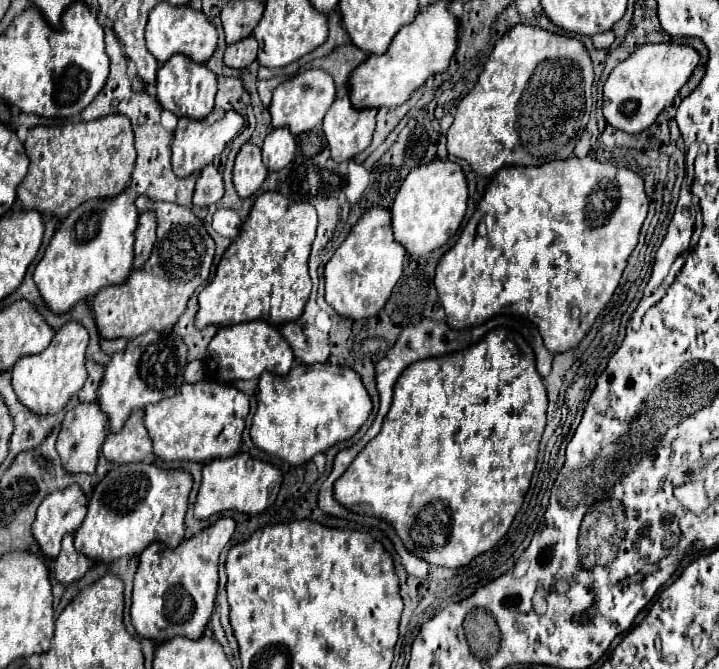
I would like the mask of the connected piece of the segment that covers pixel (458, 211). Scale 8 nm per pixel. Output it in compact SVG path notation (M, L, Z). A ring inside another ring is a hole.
M433 159L427 165L415 167L403 181L391 207L395 239L411 257L421 257L443 247L459 229L467 211L467 179L459 163Z

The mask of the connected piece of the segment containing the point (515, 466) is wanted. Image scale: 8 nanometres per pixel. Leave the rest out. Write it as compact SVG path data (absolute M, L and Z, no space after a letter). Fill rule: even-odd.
M493 329L491 333L485 335L485 351L483 351L483 339L481 339L479 343L475 343L463 351L457 351L451 355L441 355L435 359L423 359L419 363L411 363L411 367L407 367L395 383L393 405L385 417L381 433L369 441L369 445L353 459L351 467L335 481L335 499L337 499L337 503L341 503L343 507L347 507L353 513L371 515L371 517L385 519L387 523L391 523L393 529L397 531L397 535L401 537L403 545L407 547L407 551L425 559L429 565L463 567L477 555L489 551L509 531L513 517L521 509L523 499L529 491L531 475L535 471L539 441L541 441L545 425L547 425L545 411L547 411L547 391L545 391L541 375L535 371L535 359L533 359L531 345L515 333L497 333L497 329Z

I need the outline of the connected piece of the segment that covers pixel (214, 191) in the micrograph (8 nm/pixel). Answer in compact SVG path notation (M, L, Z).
M207 165L195 185L195 195L193 195L193 207L209 207L221 201L223 197L223 179L221 173L213 167Z

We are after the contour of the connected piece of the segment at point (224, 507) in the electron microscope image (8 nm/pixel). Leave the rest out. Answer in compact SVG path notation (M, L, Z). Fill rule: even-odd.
M235 453L227 459L213 459L203 467L203 481L195 501L195 517L207 519L221 511L261 513L273 505L281 483L283 473L275 465L263 463L249 453Z

